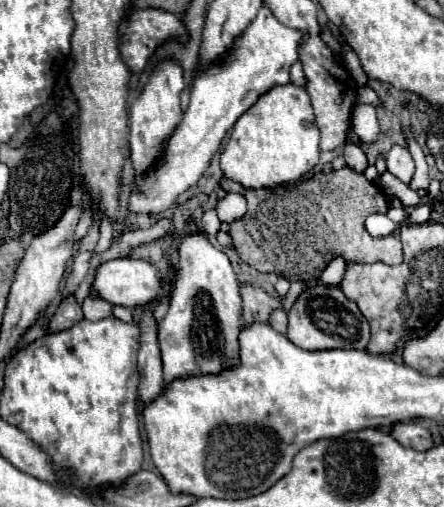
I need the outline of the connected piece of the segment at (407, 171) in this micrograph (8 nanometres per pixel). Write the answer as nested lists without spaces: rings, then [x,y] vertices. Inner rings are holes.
[[[393,146],[385,158],[387,158],[387,170],[393,176],[397,176],[403,184],[411,184],[415,174],[415,162],[409,150],[403,146]]]

